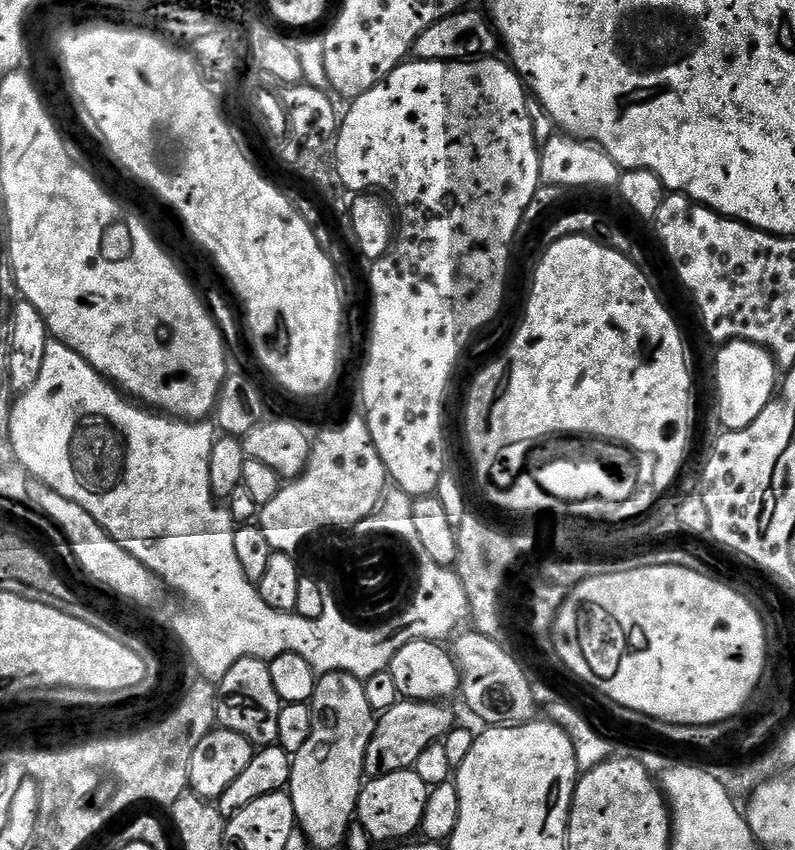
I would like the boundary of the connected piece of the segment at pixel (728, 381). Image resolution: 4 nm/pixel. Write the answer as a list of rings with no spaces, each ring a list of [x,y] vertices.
[[[729,340],[716,356],[716,412],[727,431],[742,430],[766,410],[778,392],[778,369],[772,353],[745,340]]]

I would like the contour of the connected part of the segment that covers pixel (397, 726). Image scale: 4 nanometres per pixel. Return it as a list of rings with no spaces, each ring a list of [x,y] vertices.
[[[401,699],[399,704],[390,706],[390,710],[379,713],[376,729],[370,738],[370,746],[366,746],[365,777],[394,774],[398,770],[415,766],[418,754],[422,754],[426,746],[443,741],[454,727],[452,712],[448,706],[447,703],[431,700]]]

